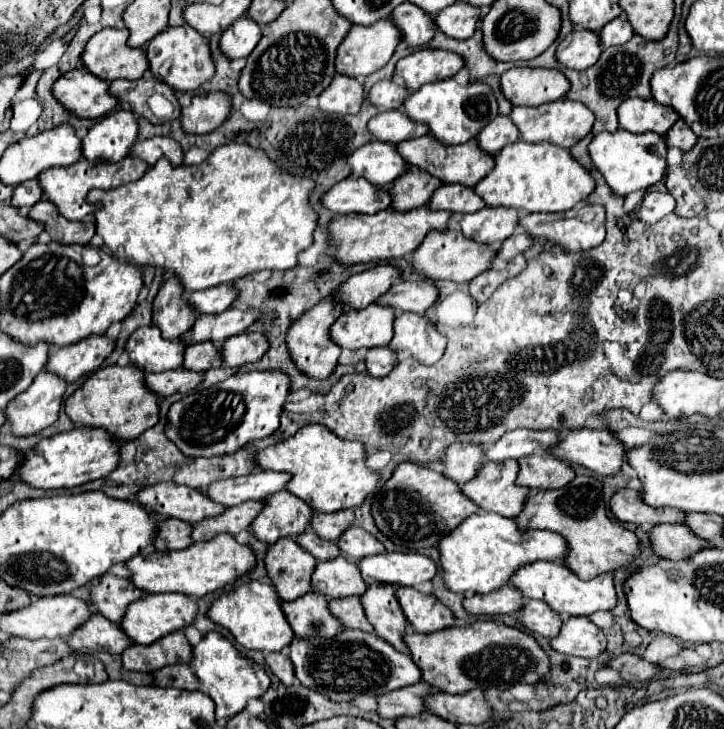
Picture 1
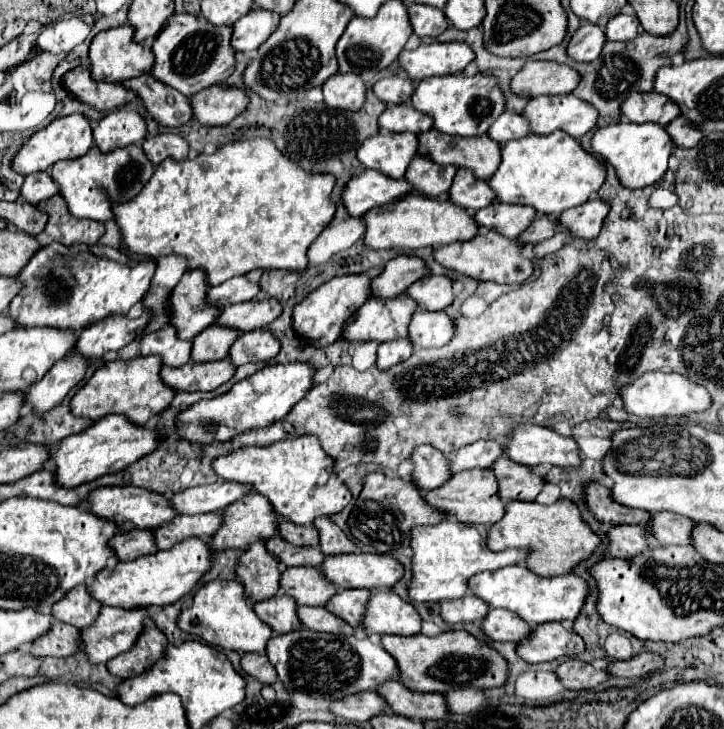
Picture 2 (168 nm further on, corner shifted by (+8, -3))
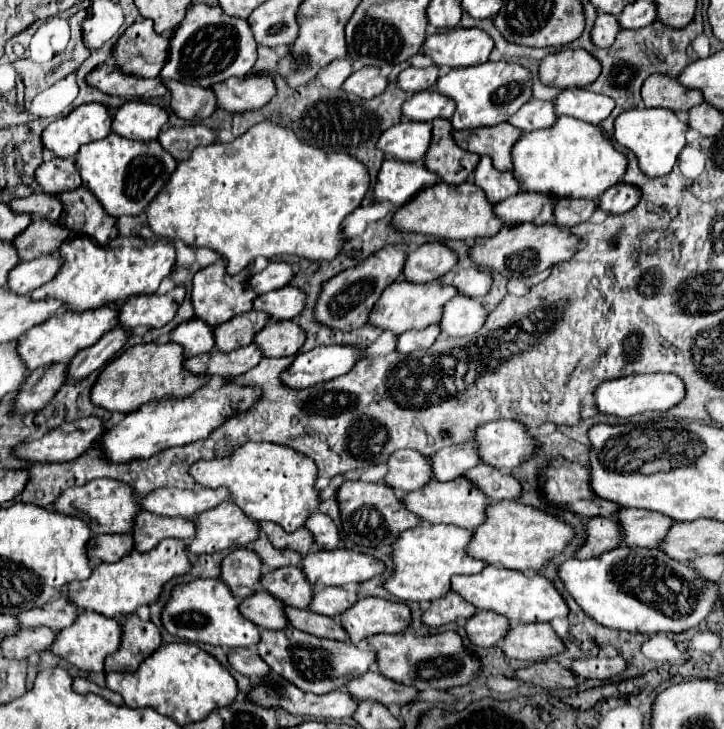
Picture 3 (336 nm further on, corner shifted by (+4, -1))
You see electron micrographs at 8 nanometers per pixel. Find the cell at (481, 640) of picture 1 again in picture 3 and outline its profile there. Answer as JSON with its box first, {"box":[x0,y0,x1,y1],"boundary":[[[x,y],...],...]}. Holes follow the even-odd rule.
{"box":[367,632,479,690],"boundary":[[[411,632],[375,634],[367,642],[377,652],[377,668],[383,676],[417,690],[449,690],[455,686],[465,686],[479,674],[479,660],[463,648],[461,638],[455,632],[441,632],[419,638]]]}

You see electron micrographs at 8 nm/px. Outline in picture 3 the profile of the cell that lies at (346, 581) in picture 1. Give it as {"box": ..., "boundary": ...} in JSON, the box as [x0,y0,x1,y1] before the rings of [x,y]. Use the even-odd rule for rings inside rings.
{"box":[259,566,313,608],"boundary":[[[283,566],[277,570],[269,570],[261,576],[259,584],[285,606],[293,608],[307,608],[313,596],[311,584],[305,580],[305,574],[299,566]]]}

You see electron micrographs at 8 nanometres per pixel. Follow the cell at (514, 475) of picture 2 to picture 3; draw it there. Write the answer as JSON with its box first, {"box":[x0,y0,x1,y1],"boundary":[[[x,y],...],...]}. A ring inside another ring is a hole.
{"box":[465,464,521,502],"boundary":[[[477,464],[469,472],[465,472],[467,480],[485,492],[487,498],[493,502],[499,500],[517,500],[521,496],[521,484],[511,476],[503,474],[497,468],[489,468],[487,464]]]}

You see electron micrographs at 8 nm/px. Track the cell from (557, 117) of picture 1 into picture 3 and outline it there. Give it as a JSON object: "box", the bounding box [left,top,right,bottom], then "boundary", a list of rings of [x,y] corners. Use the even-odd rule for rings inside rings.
{"box":[555,88,615,124],"boundary":[[[585,88],[563,90],[555,100],[557,116],[565,114],[565,116],[585,120],[589,124],[601,124],[613,112],[613,108],[615,108],[613,98],[601,96]]]}

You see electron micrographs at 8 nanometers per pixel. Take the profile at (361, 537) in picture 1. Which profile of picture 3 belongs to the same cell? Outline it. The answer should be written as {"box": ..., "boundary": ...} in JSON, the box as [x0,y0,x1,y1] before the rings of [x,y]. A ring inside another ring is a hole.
{"box":[305,510,339,550],"boundary":[[[318,510],[311,513],[309,520],[305,520],[305,528],[313,534],[319,550],[333,550],[339,542],[337,526],[327,514],[321,514]]]}

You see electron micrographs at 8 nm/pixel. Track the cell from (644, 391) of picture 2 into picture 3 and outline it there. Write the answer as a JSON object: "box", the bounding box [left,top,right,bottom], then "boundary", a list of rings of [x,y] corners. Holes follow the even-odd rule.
{"box":[595,374,685,418],"boundary":[[[635,374],[625,378],[615,378],[601,382],[595,392],[595,406],[601,414],[615,414],[619,418],[629,418],[649,410],[669,410],[679,404],[685,396],[683,382],[675,374]]]}

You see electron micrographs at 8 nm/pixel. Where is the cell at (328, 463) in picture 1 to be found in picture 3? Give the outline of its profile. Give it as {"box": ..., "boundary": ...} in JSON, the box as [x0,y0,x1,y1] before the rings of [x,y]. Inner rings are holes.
{"box":[189,442,319,532],"boundary":[[[247,442],[227,458],[197,460],[189,468],[189,474],[197,484],[205,488],[225,486],[231,494],[231,502],[237,504],[245,512],[245,516],[255,522],[269,520],[281,526],[285,532],[295,532],[297,528],[301,528],[311,510],[319,506],[319,492],[315,490],[315,462],[279,444]]]}

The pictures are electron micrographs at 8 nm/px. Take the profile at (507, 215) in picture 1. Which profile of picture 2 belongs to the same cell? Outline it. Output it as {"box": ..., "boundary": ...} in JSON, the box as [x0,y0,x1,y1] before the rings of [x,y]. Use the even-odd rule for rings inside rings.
{"box":[473,202,535,238],"boundary":[[[493,202],[483,210],[477,210],[473,218],[479,228],[497,230],[499,234],[505,234],[505,238],[517,238],[531,224],[533,216],[535,210],[529,206]]]}

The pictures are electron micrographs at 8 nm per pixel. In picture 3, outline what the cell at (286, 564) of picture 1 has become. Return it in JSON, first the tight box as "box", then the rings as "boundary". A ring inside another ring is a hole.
{"box":[221,548,261,600],"boundary":[[[237,548],[221,562],[221,580],[237,600],[251,596],[261,576],[261,560],[253,550]]]}

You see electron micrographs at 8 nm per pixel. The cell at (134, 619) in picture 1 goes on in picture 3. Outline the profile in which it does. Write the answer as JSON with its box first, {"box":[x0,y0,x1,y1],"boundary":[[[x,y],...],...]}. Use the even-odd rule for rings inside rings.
{"box":[51,612,121,672],"boundary":[[[81,612],[77,616],[77,620],[65,628],[65,630],[59,630],[55,634],[55,642],[51,644],[51,652],[67,662],[71,662],[73,666],[81,668],[81,670],[87,670],[87,672],[101,672],[103,670],[103,660],[105,656],[113,654],[121,644],[121,624],[113,618],[107,618],[107,616],[101,616],[97,612]]]}

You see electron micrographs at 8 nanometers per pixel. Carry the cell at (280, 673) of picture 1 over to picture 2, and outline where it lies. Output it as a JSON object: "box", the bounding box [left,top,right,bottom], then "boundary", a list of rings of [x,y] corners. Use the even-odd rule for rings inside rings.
{"box":[241,654,277,684],"boundary":[[[245,654],[241,660],[241,666],[247,674],[257,678],[263,684],[275,684],[277,682],[277,672],[273,670],[273,664],[265,654]]]}

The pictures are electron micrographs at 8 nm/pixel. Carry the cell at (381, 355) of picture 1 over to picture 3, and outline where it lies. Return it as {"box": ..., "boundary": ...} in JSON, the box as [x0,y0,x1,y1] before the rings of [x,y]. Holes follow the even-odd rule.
{"box":[397,324,441,354],"boundary":[[[431,324],[429,328],[423,328],[423,330],[403,332],[397,338],[397,350],[403,352],[403,354],[409,354],[417,348],[429,348],[437,340],[439,334],[441,334],[441,330],[439,330],[437,324]]]}

